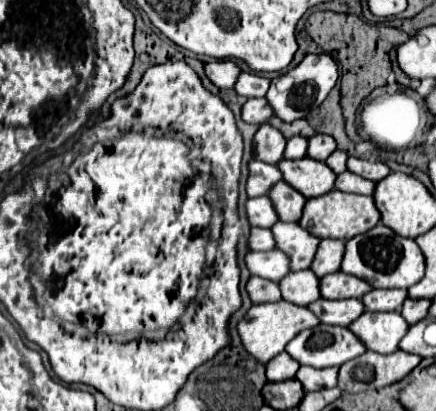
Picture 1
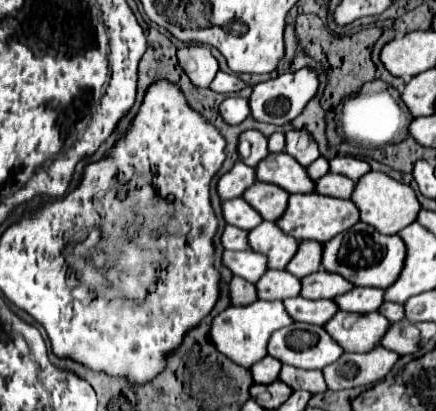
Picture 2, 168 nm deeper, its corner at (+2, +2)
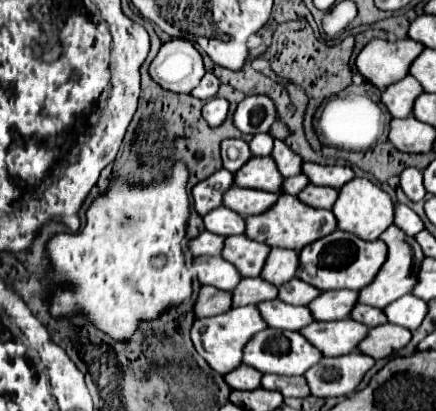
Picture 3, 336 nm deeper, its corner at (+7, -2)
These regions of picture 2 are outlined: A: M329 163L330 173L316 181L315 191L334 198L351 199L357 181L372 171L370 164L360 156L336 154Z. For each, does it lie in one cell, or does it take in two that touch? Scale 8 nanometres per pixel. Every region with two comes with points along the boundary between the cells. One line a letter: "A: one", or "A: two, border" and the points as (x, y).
A: two, border (330, 172), (342, 173), (356, 181)

